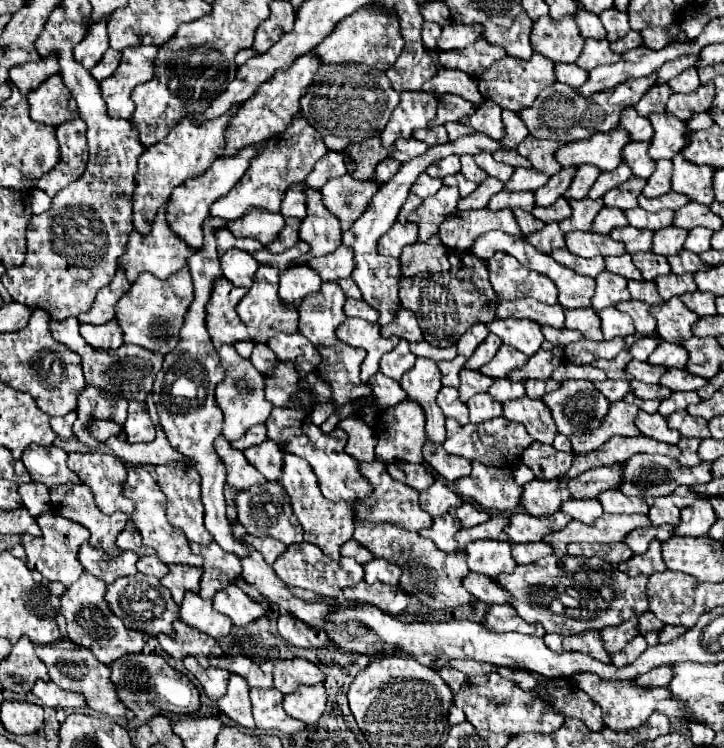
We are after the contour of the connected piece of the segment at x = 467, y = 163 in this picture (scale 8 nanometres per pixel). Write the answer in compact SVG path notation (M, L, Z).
M469 154L461 156L461 174L463 174L467 180L477 182L477 184L481 184L481 182L487 178L487 174L473 162L473 156L469 156Z

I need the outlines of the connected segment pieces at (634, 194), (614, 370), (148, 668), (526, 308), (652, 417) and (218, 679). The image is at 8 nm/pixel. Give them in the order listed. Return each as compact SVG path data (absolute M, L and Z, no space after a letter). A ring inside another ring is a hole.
M629 178L627 184L621 184L619 188L613 188L611 192L607 192L603 196L603 202L605 206L609 208L619 208L619 210L631 210L631 208L637 208L639 202L639 194L645 186L645 180L643 178Z
M623 350L613 360L597 360L595 366L599 366L607 374L607 378L625 378L625 380L631 380L631 374L627 374L627 370L625 370L625 366L629 362L631 362L631 354L627 350Z
M127 654L115 664L111 664L111 682L117 688L119 700L145 724L153 716L159 716L163 712L175 712L175 714L193 714L199 710L199 690L197 686L181 672L171 668L167 660L161 654Z
M517 298L513 302L501 302L495 318L527 318L535 320L541 326L549 324L553 328L565 326L565 308L561 304L549 306L531 298Z
M639 412L635 426L641 430L641 434L655 438L659 442L667 442L667 444L677 444L681 440L679 432L671 430L667 426L667 420L661 414L647 414L647 412Z
M203 668L195 674L197 682L203 686L205 694L211 700L217 700L219 696L223 696L223 692L227 690L227 682L229 682L229 672L221 670L221 668Z

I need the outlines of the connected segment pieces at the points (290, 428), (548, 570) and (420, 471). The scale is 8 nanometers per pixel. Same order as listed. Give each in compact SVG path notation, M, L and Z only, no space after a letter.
M275 406L267 418L267 436L269 440L283 444L285 452L297 454L311 464L325 498L345 500L351 504L353 500L365 500L371 494L371 486L357 472L357 460L345 454L347 434L341 428L335 428L331 434L323 434L323 430L313 424L311 410Z
M545 556L535 564L517 566L511 574L495 576L495 580L511 592L511 604L523 620L529 624L541 624L545 632L555 634L575 634L583 630L599 630L603 626L617 626L633 614L641 616L649 610L649 576L631 578L597 556Z
M405 460L387 462L387 472L395 480L399 480L399 482L403 482L403 484L419 490L419 492L427 490L435 482L433 474L423 464L411 464L411 462L405 462Z

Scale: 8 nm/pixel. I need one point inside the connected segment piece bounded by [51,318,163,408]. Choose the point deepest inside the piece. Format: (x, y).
(128, 372)

